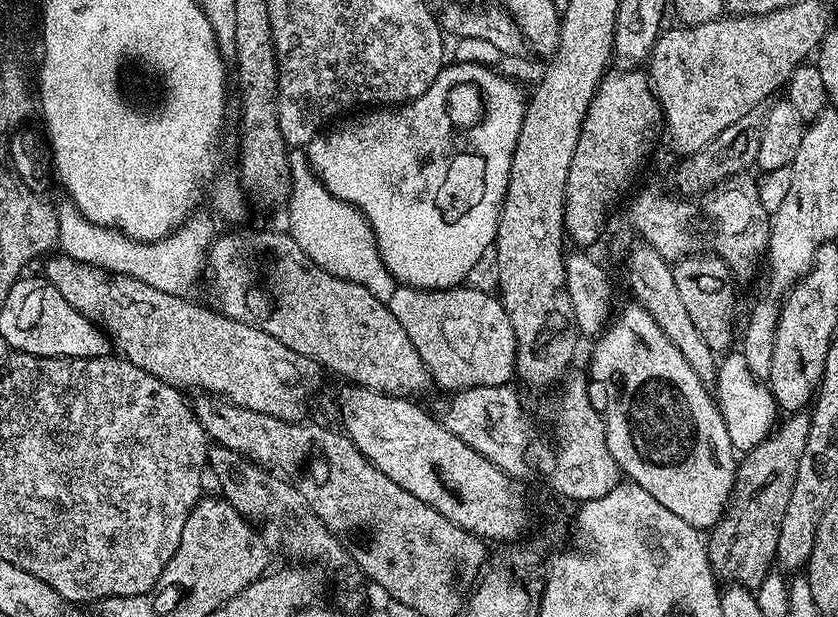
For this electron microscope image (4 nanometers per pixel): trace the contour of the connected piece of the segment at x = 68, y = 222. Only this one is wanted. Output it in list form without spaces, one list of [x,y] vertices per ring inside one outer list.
[[[68,206],[68,209],[62,212],[58,248],[63,255],[78,262],[133,276],[146,282],[146,286],[154,286],[154,290],[166,290],[175,296],[182,296],[191,293],[190,290],[199,282],[200,275],[205,275],[208,249],[211,248],[214,239],[213,217],[200,215],[189,216],[176,231],[162,240],[145,242],[132,240],[125,232],[92,224],[81,212],[77,212],[75,207]]]

